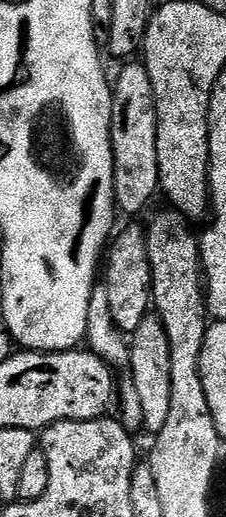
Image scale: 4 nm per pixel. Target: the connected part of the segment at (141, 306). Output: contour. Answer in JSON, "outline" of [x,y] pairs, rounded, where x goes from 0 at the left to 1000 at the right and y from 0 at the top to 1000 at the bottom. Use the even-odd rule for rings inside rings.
{"outline":[[[580,433],[496,462],[473,484],[473,513],[456,522],[456,557],[491,588],[491,611],[527,636],[580,650],[668,607],[677,528],[659,509],[659,470],[637,435]]]}

